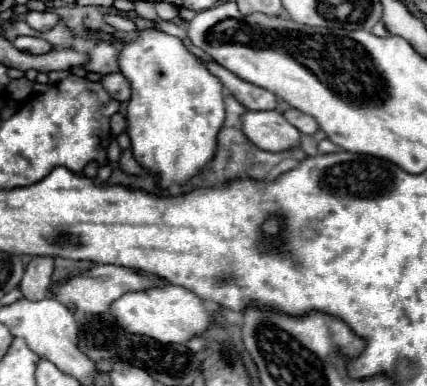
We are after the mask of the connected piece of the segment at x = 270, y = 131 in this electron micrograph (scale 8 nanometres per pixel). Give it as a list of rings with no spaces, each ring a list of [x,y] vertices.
[[[248,111],[242,121],[244,135],[264,151],[288,151],[300,145],[300,133],[280,111]]]

